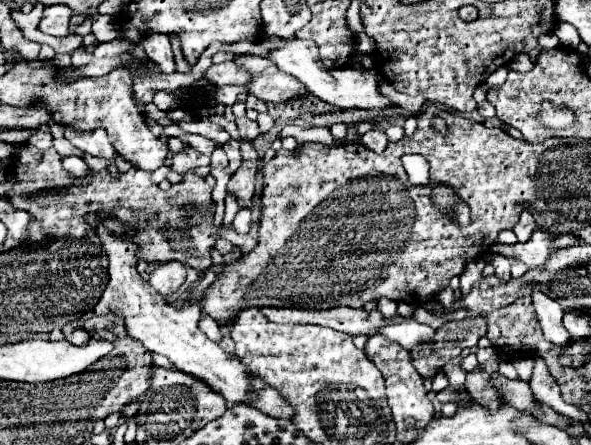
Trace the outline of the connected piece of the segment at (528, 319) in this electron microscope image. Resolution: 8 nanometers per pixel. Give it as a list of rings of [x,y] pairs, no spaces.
[[[523,296],[521,300],[501,306],[489,314],[487,320],[487,338],[495,348],[515,348],[521,350],[523,336],[539,330],[535,312],[531,308],[531,298]]]

